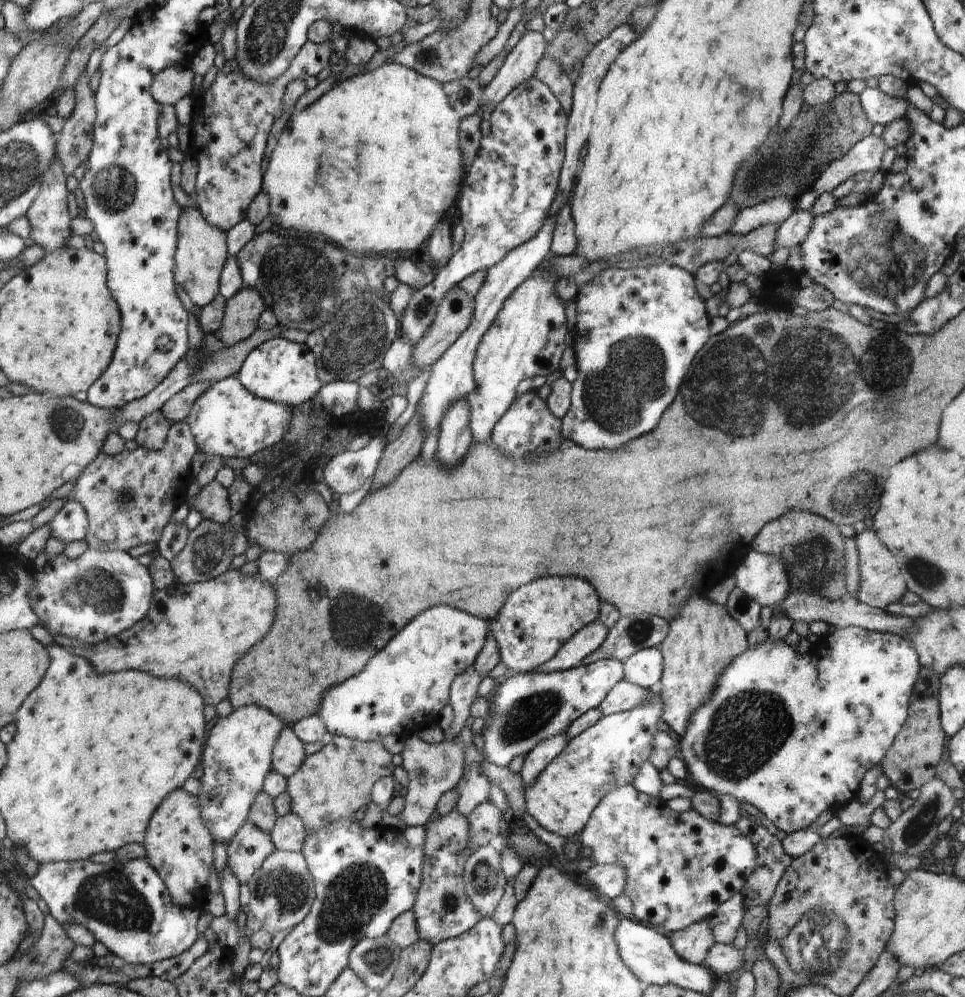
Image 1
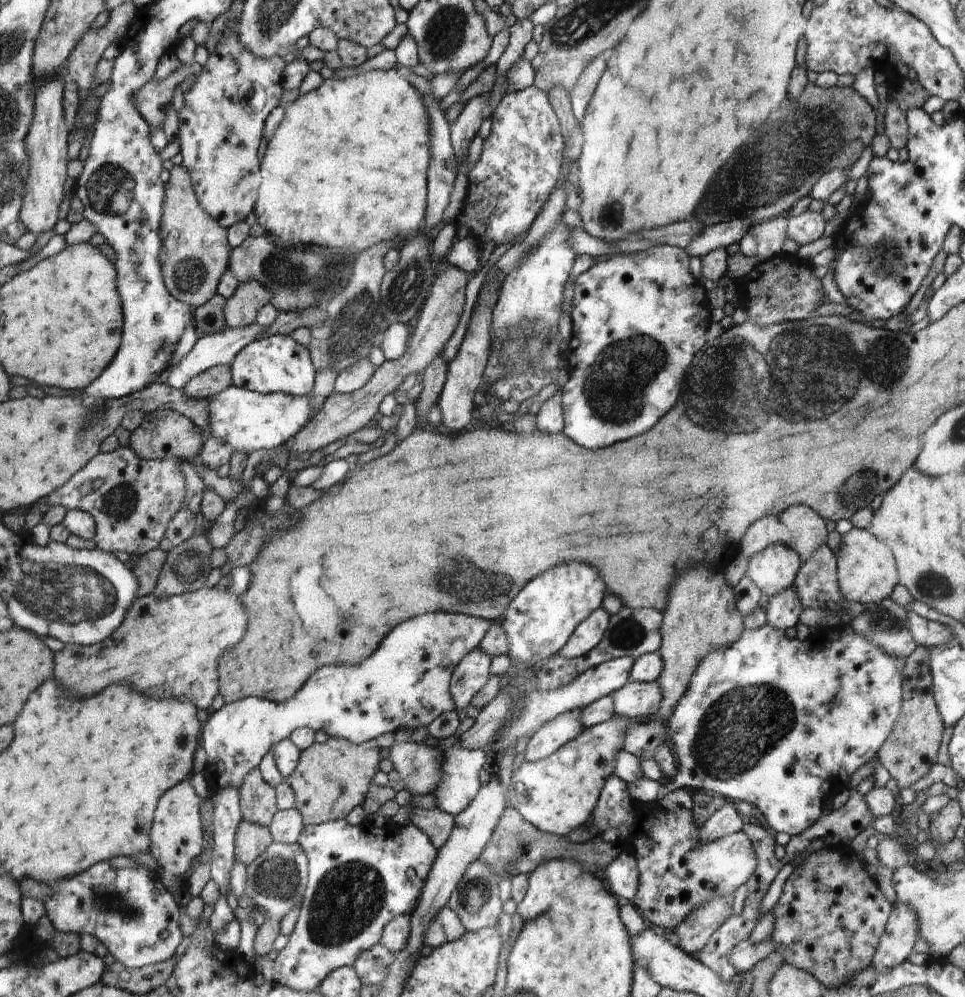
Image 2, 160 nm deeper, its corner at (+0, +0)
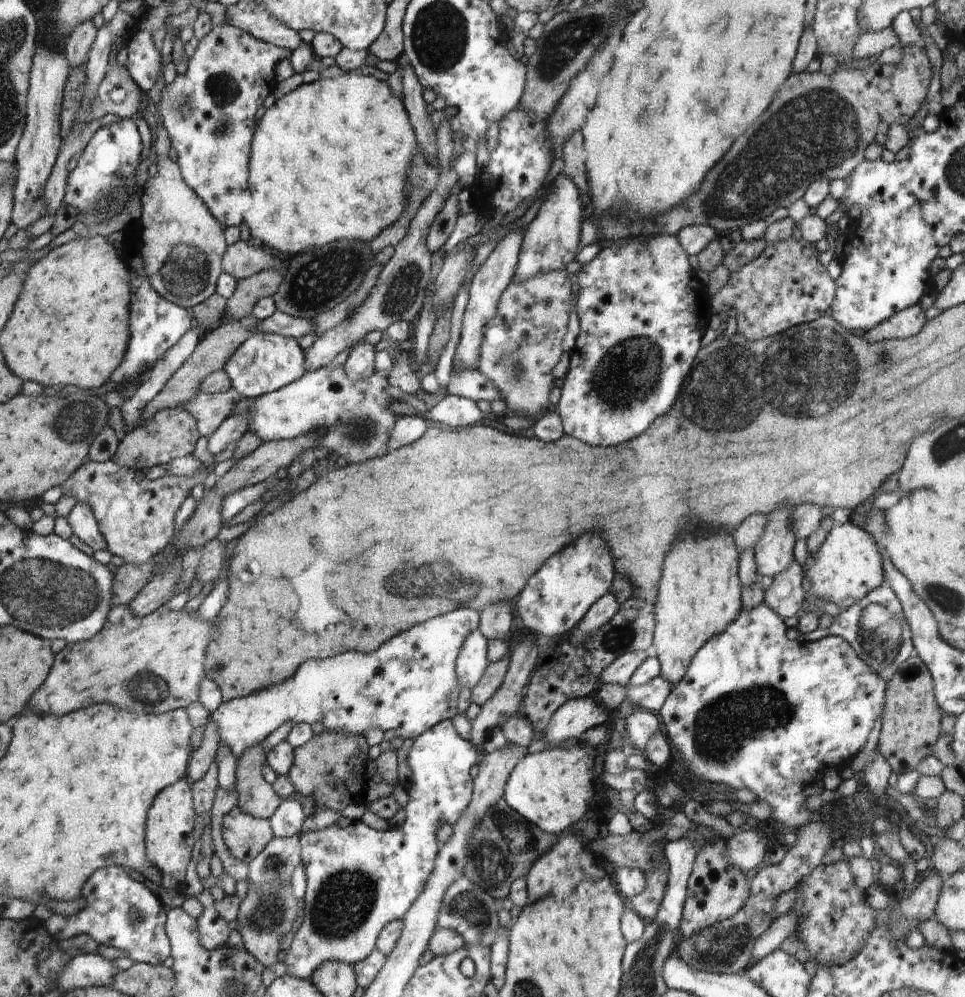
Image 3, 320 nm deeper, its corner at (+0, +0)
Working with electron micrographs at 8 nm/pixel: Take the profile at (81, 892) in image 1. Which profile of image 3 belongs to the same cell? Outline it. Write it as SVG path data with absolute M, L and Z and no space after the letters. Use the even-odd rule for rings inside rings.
M118 865L101 868L82 887L81 894L87 907L71 917L54 913L43 924L45 934L50 934L56 942L74 935L88 935L99 945L125 952L135 963L162 965L170 962L172 944L166 930L169 908L162 906L144 883L130 876L130 868Z

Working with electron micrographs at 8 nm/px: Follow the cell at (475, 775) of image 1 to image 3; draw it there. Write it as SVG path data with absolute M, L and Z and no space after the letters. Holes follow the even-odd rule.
M448 719L418 735L418 738L409 744L411 750L407 756L407 765L411 770L410 782L413 785L406 791L409 799L403 806L405 817L399 827L377 831L359 820L344 829L332 825L324 830L298 834L307 887L300 925L282 962L288 975L308 980L312 978L313 972L326 962L360 963L375 950L382 928L390 921L403 919L425 890L429 876L433 874L439 851L436 831L443 823L453 825L466 810L473 793L470 768L478 764L482 751L474 743L464 740Z

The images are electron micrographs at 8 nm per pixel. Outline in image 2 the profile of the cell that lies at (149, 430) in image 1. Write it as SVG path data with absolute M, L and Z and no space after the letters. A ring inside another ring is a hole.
M166 409L155 410L144 415L142 422L131 431L129 447L144 459L169 459L178 458L187 461L188 458L199 456L206 440L202 440L198 428L189 417L182 413Z

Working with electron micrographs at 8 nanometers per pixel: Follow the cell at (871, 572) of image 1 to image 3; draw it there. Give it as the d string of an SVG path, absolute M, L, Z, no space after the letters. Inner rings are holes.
M850 520L843 525L835 524L819 550L808 552L803 571L810 581L808 593L824 602L834 602L840 609L858 602L885 581L882 554L877 544L864 529Z

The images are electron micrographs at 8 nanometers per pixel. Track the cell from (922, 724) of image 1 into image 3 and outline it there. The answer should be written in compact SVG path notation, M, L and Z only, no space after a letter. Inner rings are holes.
M918 654L908 657L887 682L885 710L880 718L881 733L877 749L882 756L885 756L891 770L898 771L900 775L908 771L914 771L925 756L932 755L933 744L937 741L941 729L942 715L942 710L934 694L933 678L928 667Z

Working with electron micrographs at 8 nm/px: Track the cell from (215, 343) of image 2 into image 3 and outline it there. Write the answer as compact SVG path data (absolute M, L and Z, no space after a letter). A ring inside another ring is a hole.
M276 310L271 317L259 322L258 331L276 333L298 341L303 336L315 334L317 328L312 319L293 317Z

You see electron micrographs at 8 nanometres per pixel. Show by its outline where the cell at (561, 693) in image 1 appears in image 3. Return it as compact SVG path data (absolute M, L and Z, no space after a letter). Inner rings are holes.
M650 645L646 650L621 654L616 660L613 660L602 672L601 682L628 684L637 668L645 662L646 659L655 656L655 648Z

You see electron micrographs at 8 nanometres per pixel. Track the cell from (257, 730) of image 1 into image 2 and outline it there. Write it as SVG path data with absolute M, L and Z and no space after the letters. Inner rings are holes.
M424 613L406 620L393 628L374 656L357 665L340 663L321 668L306 680L298 694L285 701L274 702L260 697L242 697L234 703L225 703L216 712L210 712L203 732L202 748L207 754L207 764L214 768L218 788L234 787L239 790L250 772L254 772L262 760L282 739L288 739L293 731L308 727L323 730L330 737L338 737L356 744L368 743L384 733L396 733L408 726L408 718L420 720L420 728L426 728L435 719L455 710L450 692L452 672L470 650L480 646L492 622L474 615L462 613Z

